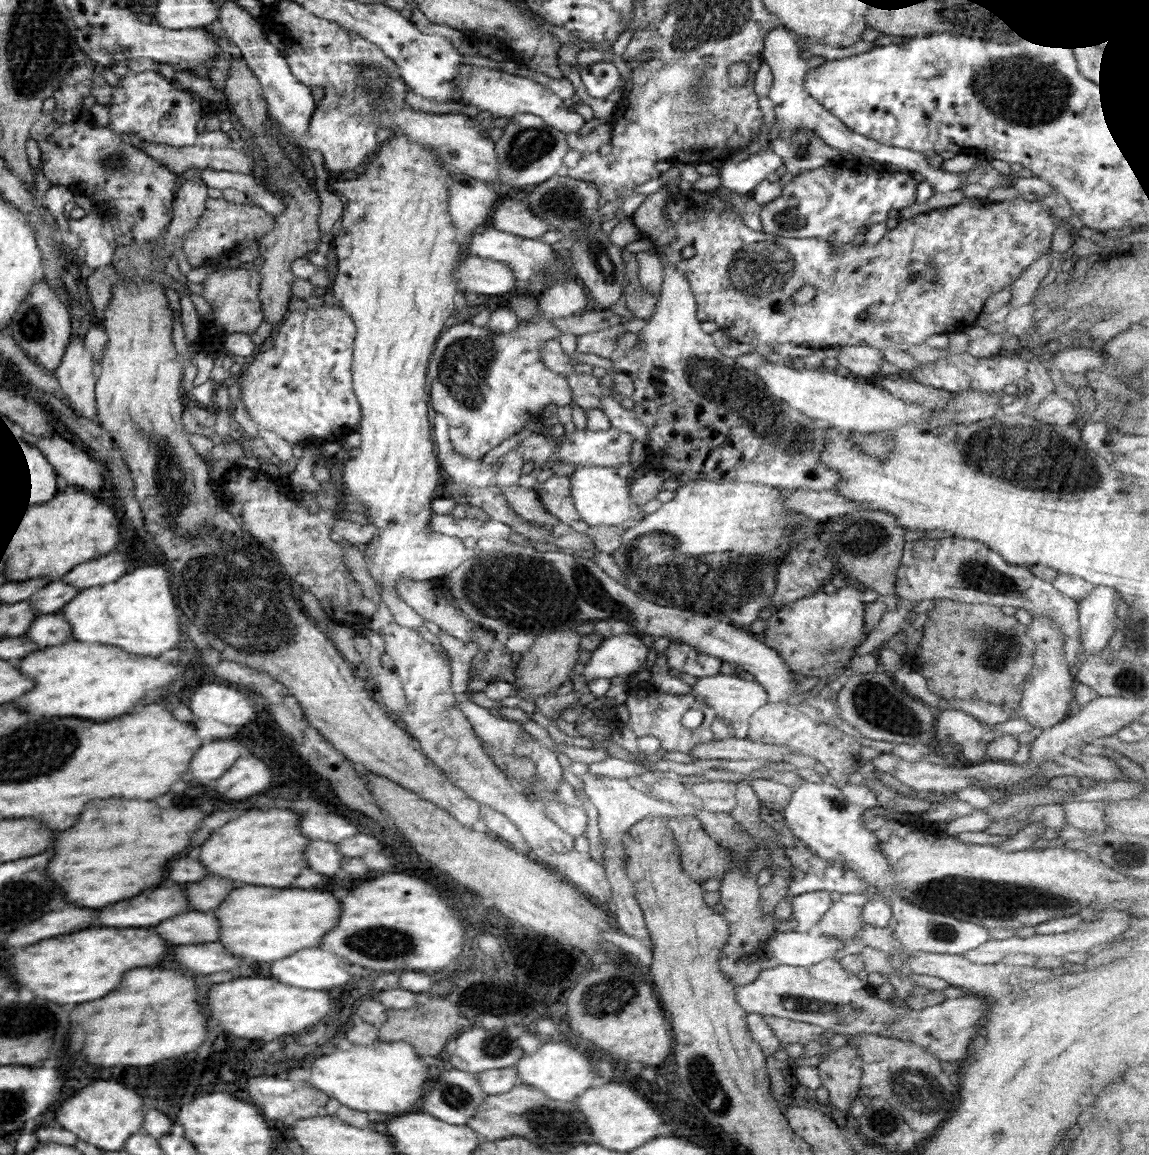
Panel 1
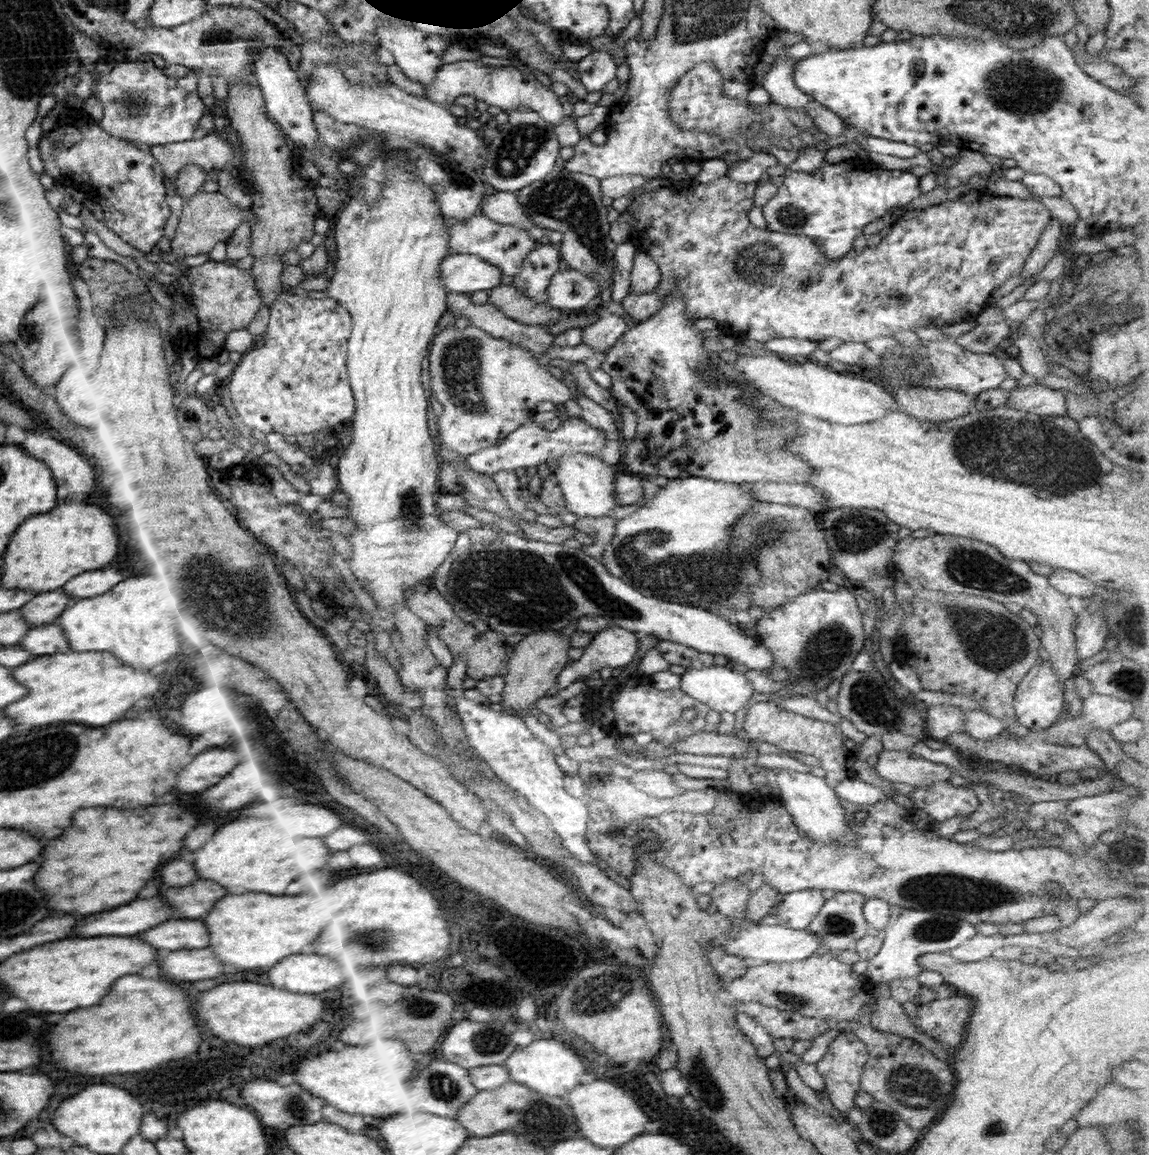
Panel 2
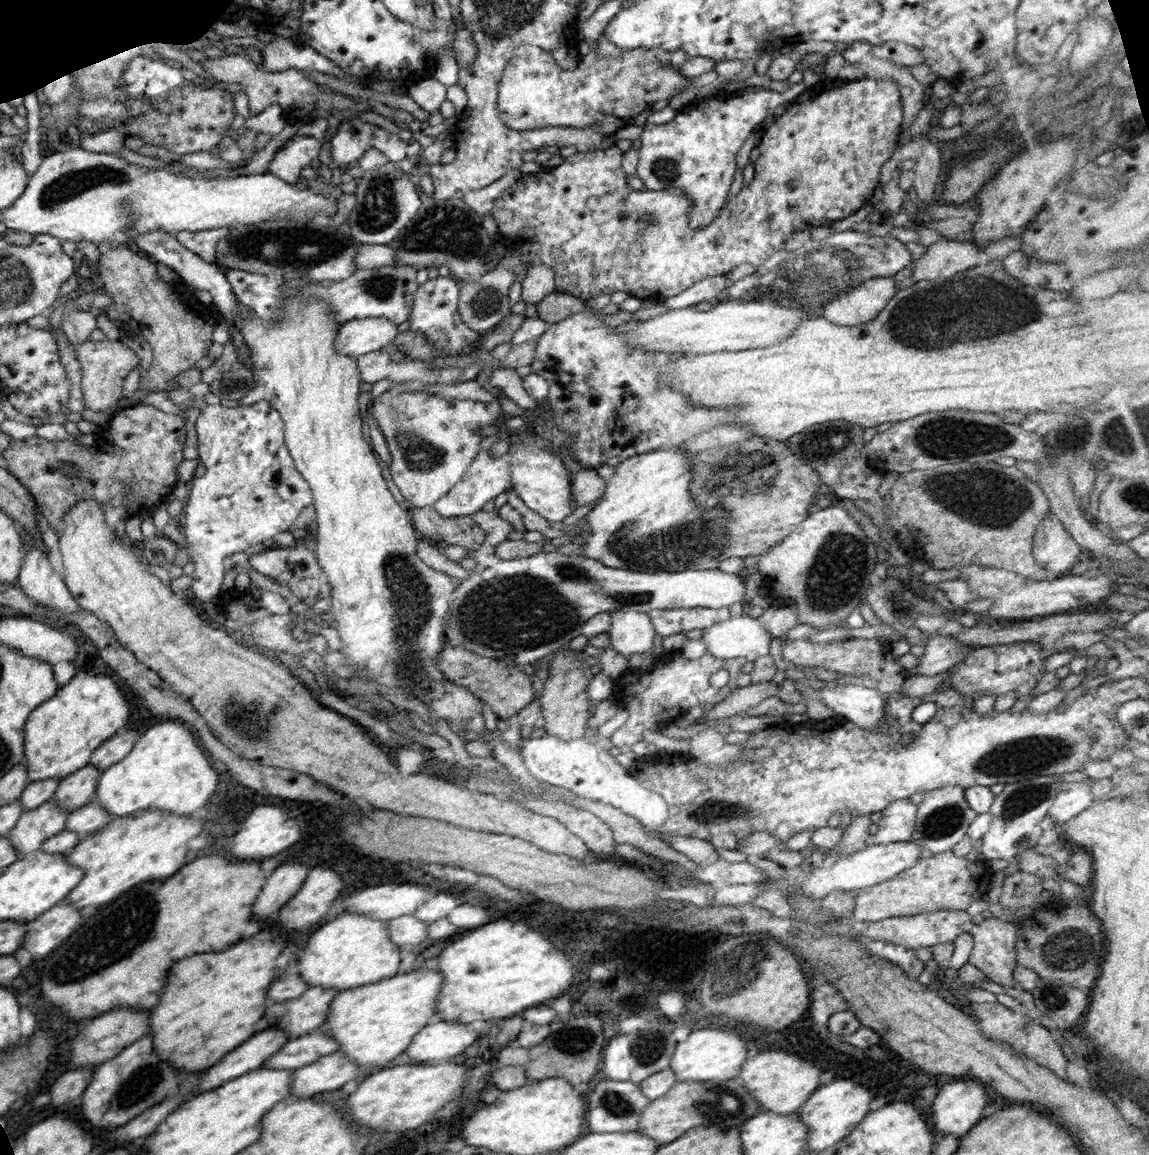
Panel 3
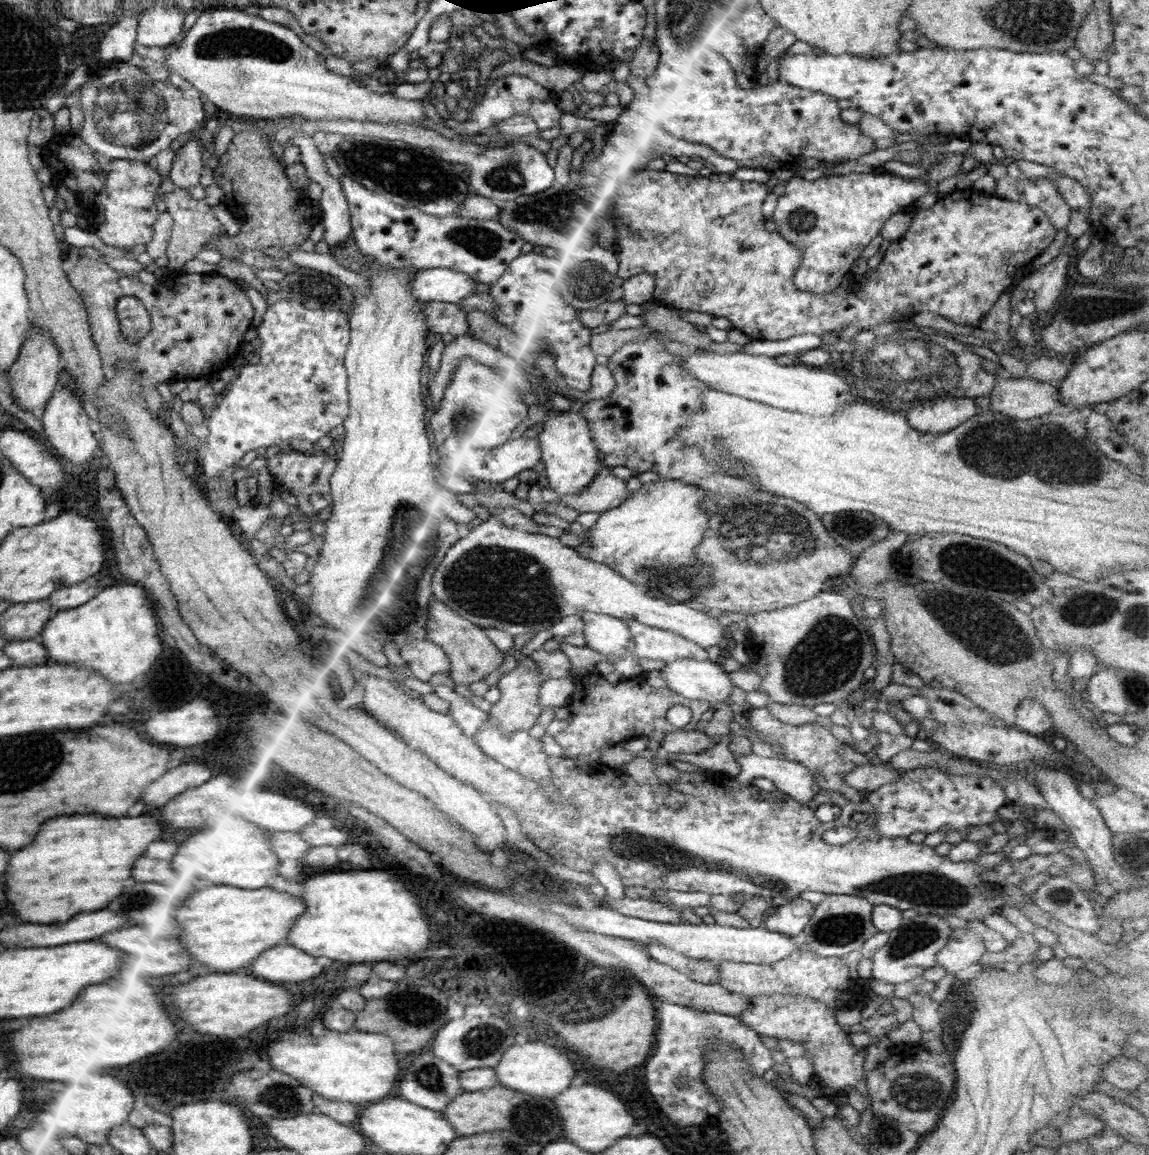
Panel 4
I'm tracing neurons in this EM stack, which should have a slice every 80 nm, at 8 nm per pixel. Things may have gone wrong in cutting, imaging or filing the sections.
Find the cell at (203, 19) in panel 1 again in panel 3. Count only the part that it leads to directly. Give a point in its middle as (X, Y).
(7, 179)

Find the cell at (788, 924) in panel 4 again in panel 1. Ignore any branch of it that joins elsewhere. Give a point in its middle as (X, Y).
(808, 909)

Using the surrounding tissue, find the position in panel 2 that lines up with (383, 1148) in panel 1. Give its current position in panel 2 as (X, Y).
(385, 1153)

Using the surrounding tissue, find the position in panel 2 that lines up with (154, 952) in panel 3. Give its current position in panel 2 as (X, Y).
(55, 794)

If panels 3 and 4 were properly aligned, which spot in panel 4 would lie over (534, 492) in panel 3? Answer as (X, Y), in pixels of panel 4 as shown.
(568, 478)

